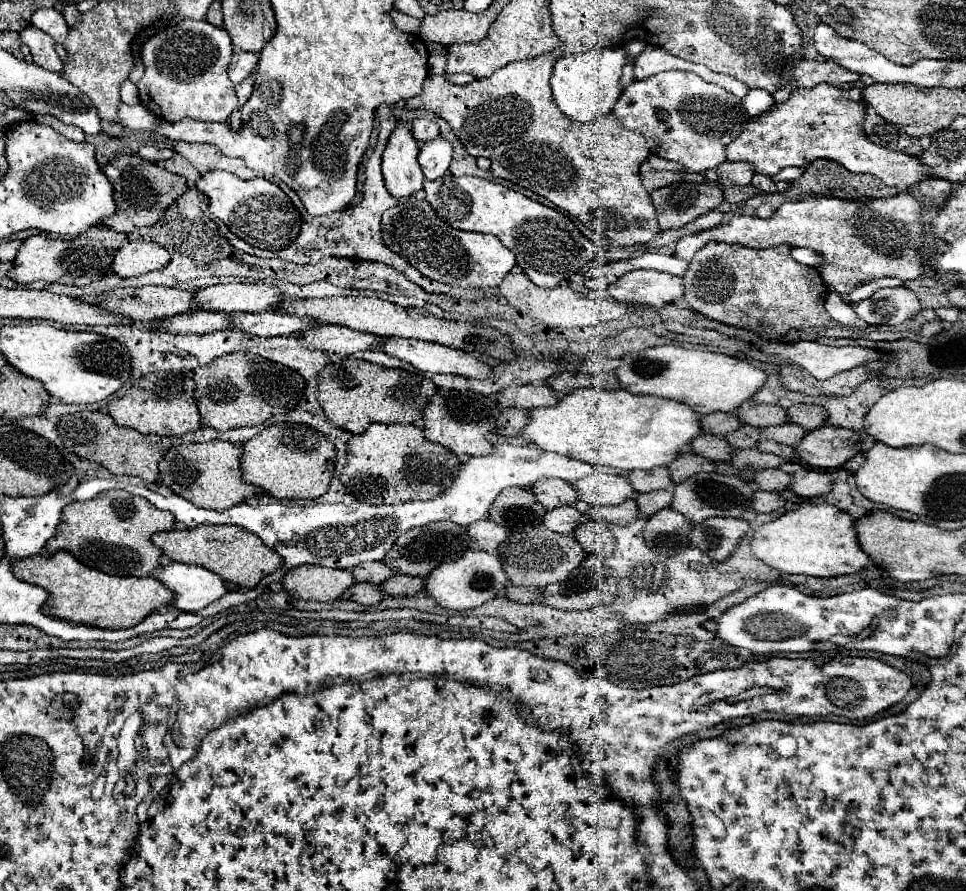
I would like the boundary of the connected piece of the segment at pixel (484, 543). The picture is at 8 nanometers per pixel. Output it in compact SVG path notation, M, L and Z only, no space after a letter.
M484 519L484 521L478 521L478 523L472 523L470 527L466 527L468 535L472 541L478 541L480 549L488 551L488 553L494 553L496 547L506 539L506 529L490 519Z

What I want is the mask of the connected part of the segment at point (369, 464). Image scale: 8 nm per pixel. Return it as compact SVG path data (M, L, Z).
M372 423L364 433L352 435L340 481L346 491L362 503L404 503L436 497L442 487L452 483L458 467L458 455L438 443L428 441L420 427Z

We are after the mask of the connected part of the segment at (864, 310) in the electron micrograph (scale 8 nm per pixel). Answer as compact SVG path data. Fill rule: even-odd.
M908 287L882 289L876 291L870 299L864 299L854 305L860 319L870 325L900 325L914 319L920 311L920 299Z

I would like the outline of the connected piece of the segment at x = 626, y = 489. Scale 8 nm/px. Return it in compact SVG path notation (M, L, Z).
M602 471L574 481L572 487L574 491L578 491L580 501L588 505L618 505L634 495L634 489L630 487L630 481L626 477Z

